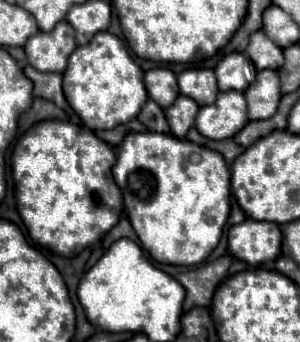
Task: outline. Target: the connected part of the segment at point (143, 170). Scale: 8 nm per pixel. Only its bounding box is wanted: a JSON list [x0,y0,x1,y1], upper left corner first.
[114,132,230,266]

